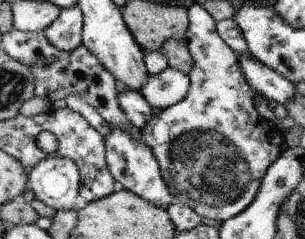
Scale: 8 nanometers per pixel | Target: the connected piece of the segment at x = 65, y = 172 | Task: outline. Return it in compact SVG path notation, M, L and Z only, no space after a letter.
M55 153L45 155L30 173L28 187L35 194L35 199L43 201L47 207L53 207L55 211L73 210L76 208L75 199L80 194L80 173L78 165L71 158L57 156Z

